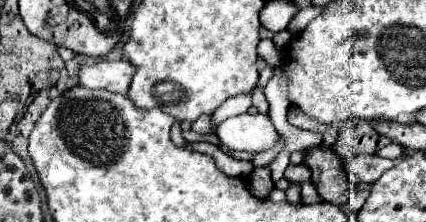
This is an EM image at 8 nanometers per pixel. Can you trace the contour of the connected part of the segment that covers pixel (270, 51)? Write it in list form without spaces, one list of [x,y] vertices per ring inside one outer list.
[[[259,40],[257,52],[259,52],[259,56],[265,58],[269,64],[273,64],[273,66],[279,66],[279,64],[281,64],[281,52],[273,46],[271,40]]]

